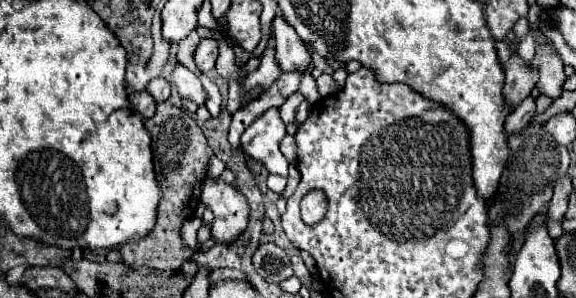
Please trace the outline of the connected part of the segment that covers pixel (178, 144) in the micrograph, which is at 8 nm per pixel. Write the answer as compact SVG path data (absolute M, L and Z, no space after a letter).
M171 102L157 104L157 112L153 118L145 120L145 128L153 138L153 162L157 172L157 182L163 190L163 198L159 204L159 216L155 228L141 238L139 242L129 242L121 248L123 262L129 266L151 266L151 268L171 268L179 270L183 262L187 262L193 254L193 248L185 246L181 238L181 226L185 220L195 216L197 194L201 194L203 178L207 176L207 164L213 156L213 150L207 144L207 138L199 124L181 108Z

